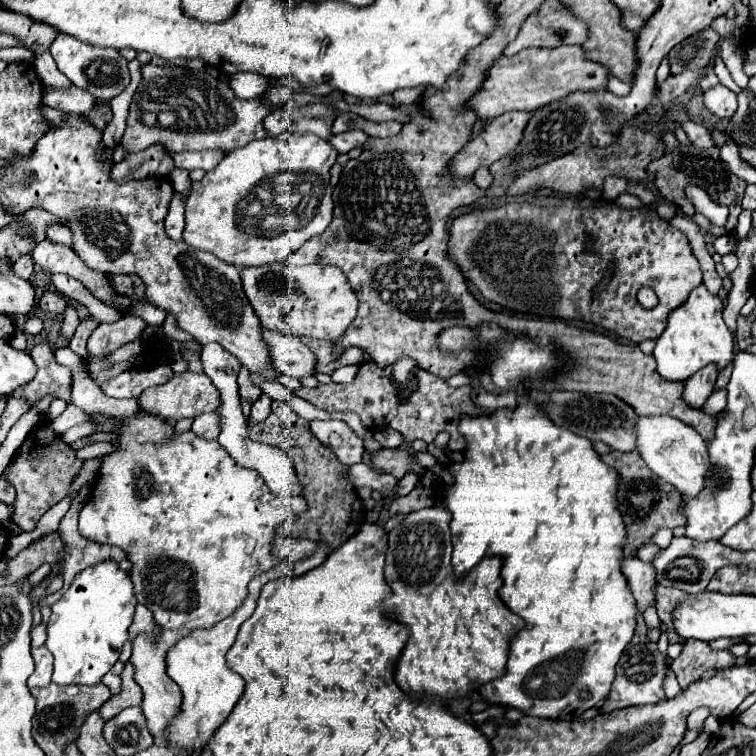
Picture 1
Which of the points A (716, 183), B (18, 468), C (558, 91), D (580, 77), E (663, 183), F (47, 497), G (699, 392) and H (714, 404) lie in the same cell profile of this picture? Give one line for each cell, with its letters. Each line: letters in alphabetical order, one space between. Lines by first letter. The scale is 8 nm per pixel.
A E
B F
C D
G
H

